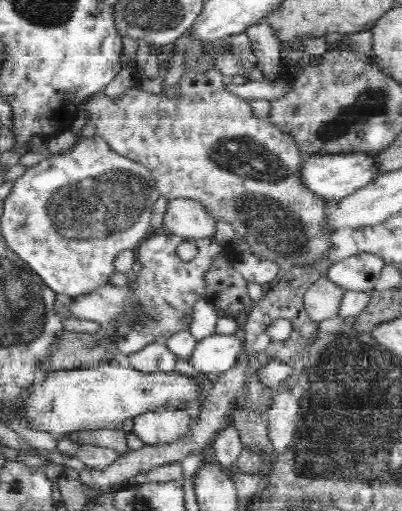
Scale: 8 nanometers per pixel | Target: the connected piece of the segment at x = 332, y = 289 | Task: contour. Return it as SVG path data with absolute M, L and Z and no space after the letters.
M327 275L320 276L303 295L308 317L321 322L339 315L346 289L334 283Z

